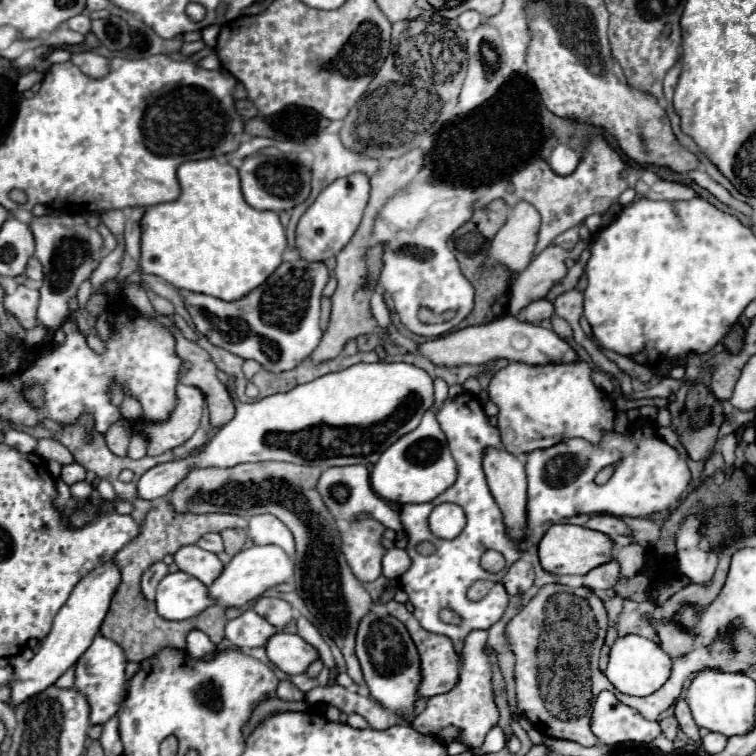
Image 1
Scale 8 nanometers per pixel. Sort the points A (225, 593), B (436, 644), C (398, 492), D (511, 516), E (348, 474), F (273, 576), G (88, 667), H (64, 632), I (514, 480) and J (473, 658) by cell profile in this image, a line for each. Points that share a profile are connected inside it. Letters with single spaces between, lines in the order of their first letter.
A F
B
C
D I
E
G
H
J

